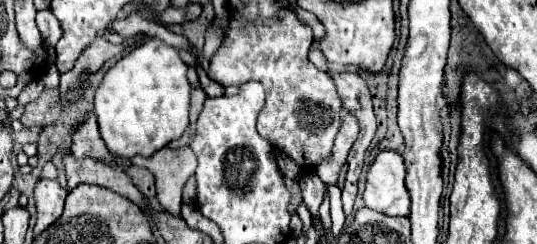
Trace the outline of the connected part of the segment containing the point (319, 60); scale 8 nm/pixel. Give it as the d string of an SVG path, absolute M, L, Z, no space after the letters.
M311 49L309 51L309 61L319 69L319 71L329 71L329 75L333 77L335 85L337 85L337 93L341 95L343 99L343 107L347 113L351 113L357 123L359 123L359 137L357 141L353 143L351 151L349 151L349 159L347 159L347 165L349 165L349 171L347 171L347 181L345 181L345 187L343 187L343 209L345 209L345 215L351 215L353 213L353 203L355 203L355 195L357 195L357 179L359 179L359 173L361 173L361 165L363 165L363 155L375 135L375 115L373 115L373 107L371 107L371 93L367 89L367 83L363 77L359 77L355 71L331 71L327 67L327 61L325 61L325 55L321 55L321 51L317 49Z

